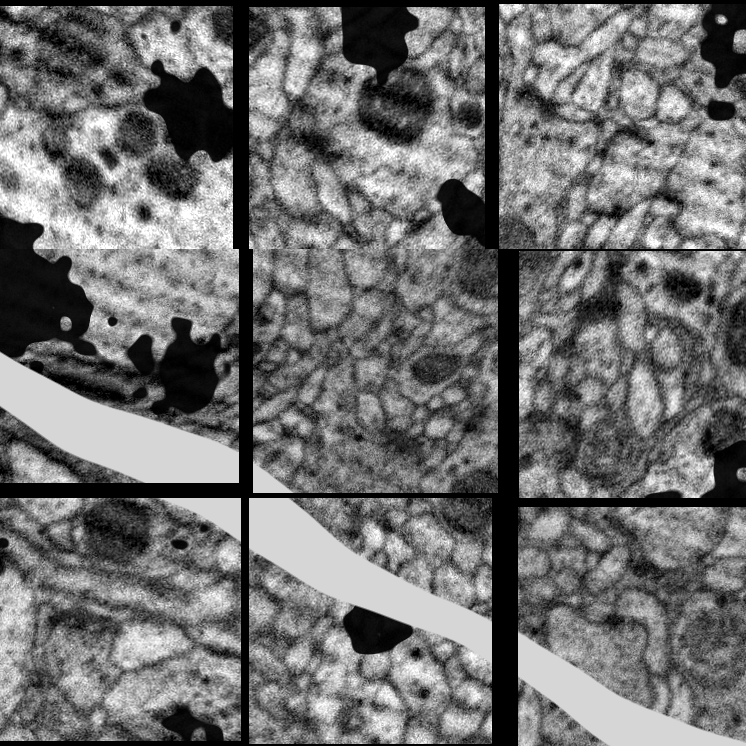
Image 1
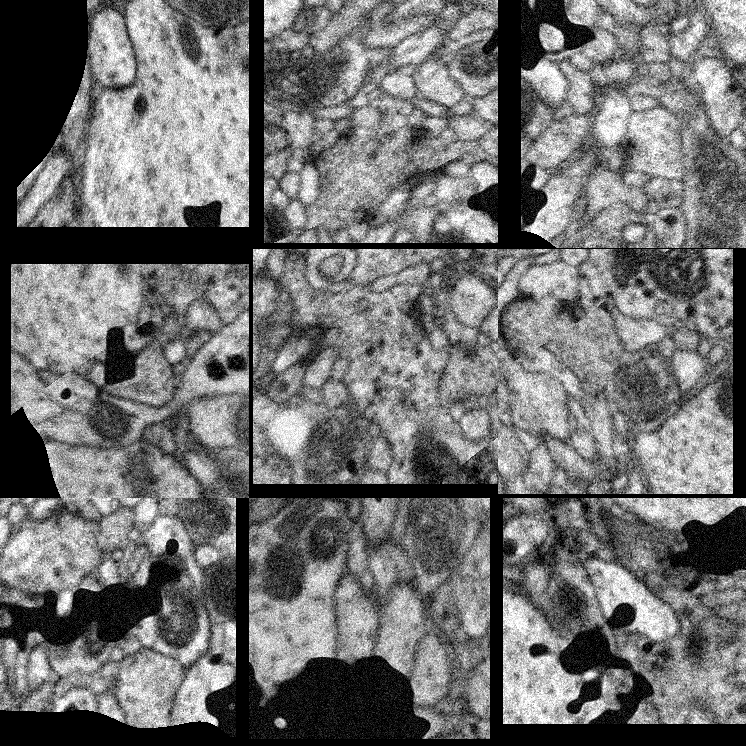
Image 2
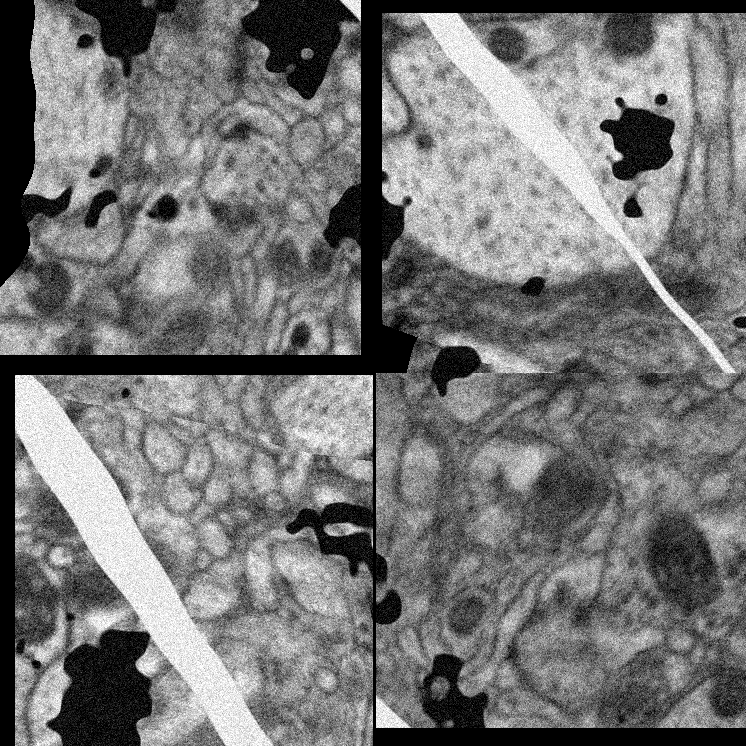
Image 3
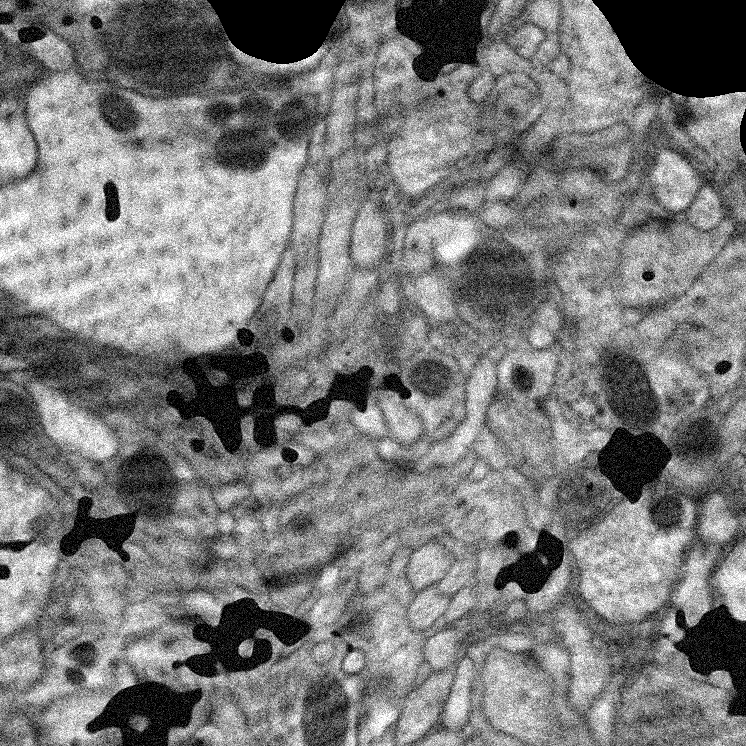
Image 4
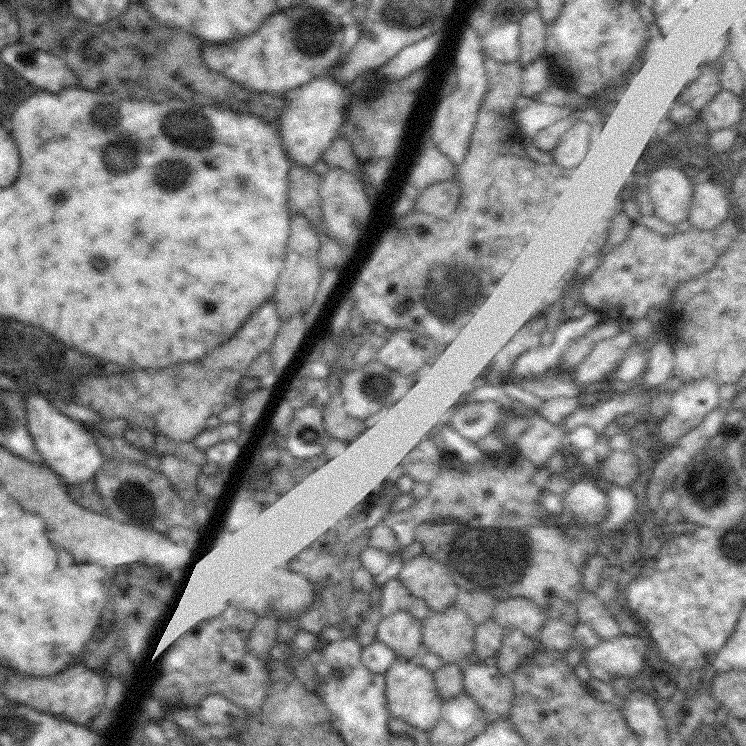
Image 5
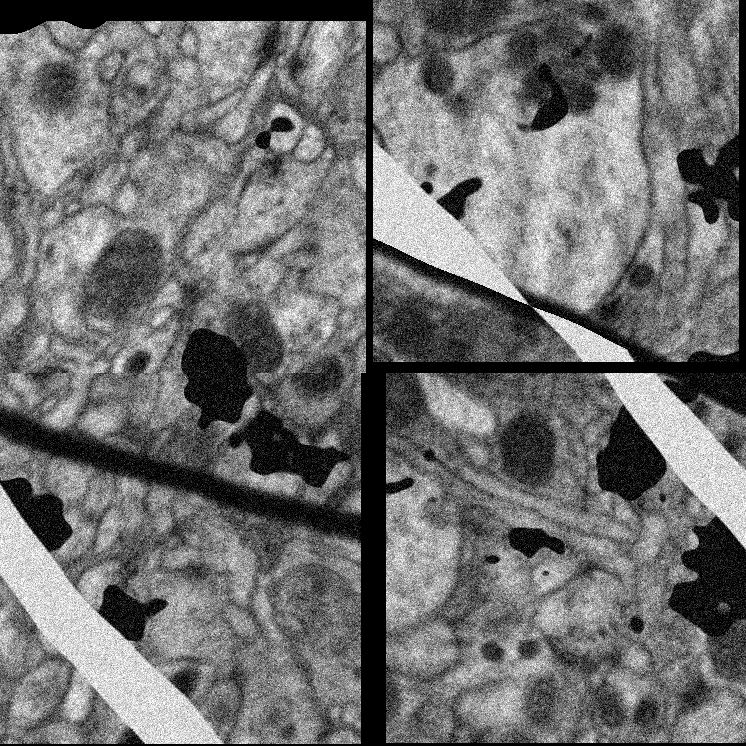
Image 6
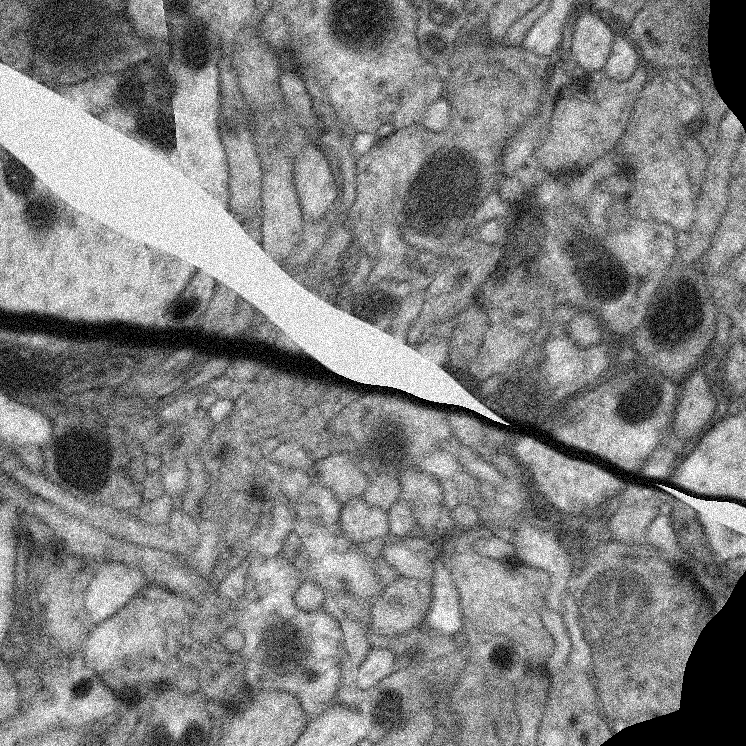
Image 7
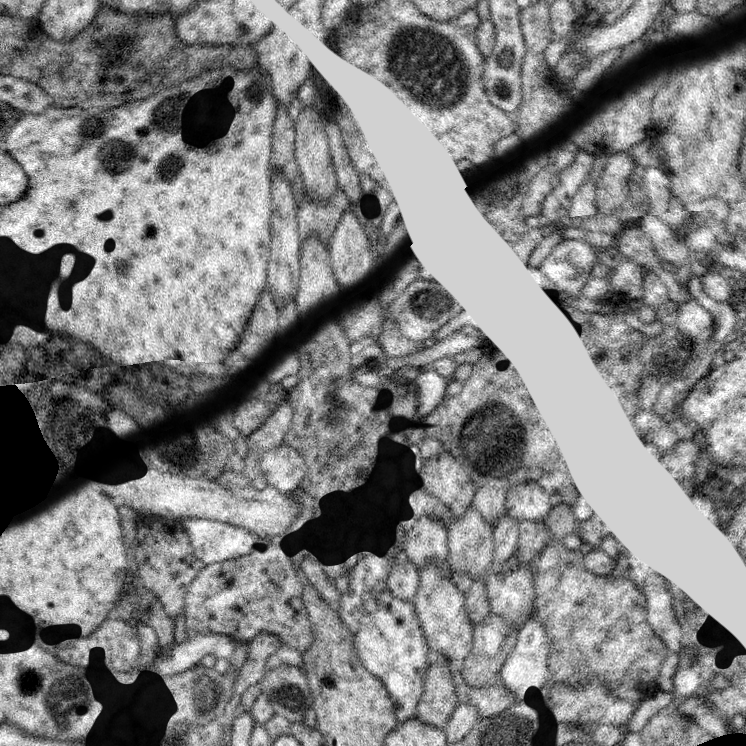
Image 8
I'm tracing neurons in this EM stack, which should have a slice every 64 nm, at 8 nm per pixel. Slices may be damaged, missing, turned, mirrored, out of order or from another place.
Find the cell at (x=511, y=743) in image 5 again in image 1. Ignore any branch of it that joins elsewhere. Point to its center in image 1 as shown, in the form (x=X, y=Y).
(x=526, y=736)

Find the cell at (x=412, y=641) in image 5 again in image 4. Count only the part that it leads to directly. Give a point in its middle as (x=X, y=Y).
(x=394, y=579)

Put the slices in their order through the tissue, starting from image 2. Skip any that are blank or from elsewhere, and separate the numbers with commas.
2, 3, 4, 6, 7, 1, 8, 5

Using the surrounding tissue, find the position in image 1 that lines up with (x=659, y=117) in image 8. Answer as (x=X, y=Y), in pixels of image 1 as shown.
(x=671, y=182)

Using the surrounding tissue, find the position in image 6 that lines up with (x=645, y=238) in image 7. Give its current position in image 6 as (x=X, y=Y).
(x=309, y=313)

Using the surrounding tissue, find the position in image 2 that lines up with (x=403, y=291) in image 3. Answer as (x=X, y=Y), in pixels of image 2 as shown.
(x=560, y=513)

